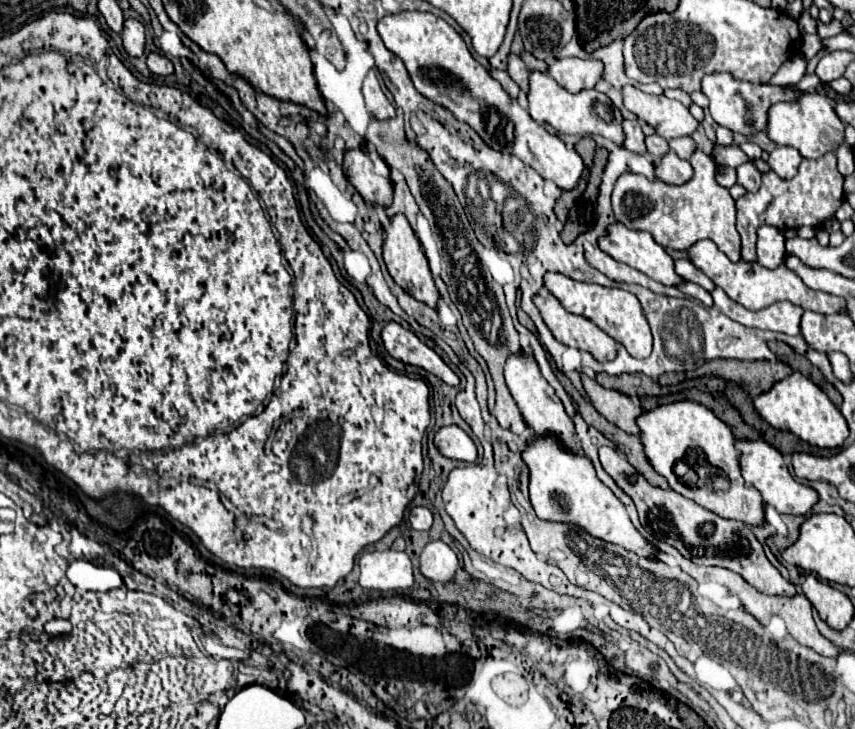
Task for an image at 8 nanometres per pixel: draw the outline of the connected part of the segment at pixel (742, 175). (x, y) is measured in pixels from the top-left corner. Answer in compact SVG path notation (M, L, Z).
M741 164L737 168L737 184L741 184L747 192L757 192L761 186L761 172L753 164Z

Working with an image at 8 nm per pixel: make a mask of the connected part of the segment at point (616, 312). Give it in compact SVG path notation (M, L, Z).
M557 272L545 274L545 288L563 304L563 308L567 312L589 318L605 334L609 334L613 340L621 342L633 358L647 358L651 354L651 330L643 316L639 300L631 292L621 290L621 288L605 288L599 284L577 282L563 274L557 274Z

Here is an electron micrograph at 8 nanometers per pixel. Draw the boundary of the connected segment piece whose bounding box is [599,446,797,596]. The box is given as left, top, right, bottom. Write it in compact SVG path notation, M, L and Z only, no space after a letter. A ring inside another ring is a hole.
M601 446L599 448L599 460L603 470L615 480L615 484L635 502L639 520L643 528L657 540L671 544L677 548L685 558L689 558L695 564L701 566L723 566L729 570L735 570L741 574L751 586L755 586L763 594L779 594L779 596L795 596L795 584L785 580L781 572L767 560L761 542L753 536L751 528L743 522L725 520L693 500L687 500L685 496L673 492L673 490L661 490L651 486L629 462L623 454L619 454L615 448ZM745 556L745 562L733 562L733 558Z

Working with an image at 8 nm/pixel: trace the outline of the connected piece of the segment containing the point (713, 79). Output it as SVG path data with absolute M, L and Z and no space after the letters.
M709 74L703 78L703 94L709 98L709 112L713 116L713 120L719 126L725 126L737 134L745 134L751 136L755 132L765 130L767 124L767 110L771 104L779 102L779 100L795 100L801 96L801 92L789 88L781 88L781 86L765 86L765 84L749 84L749 82L741 82L731 78L729 74Z

